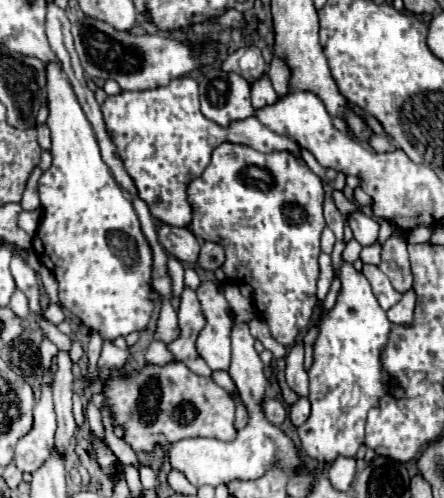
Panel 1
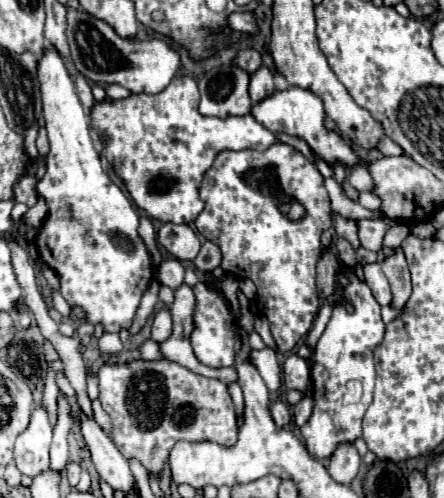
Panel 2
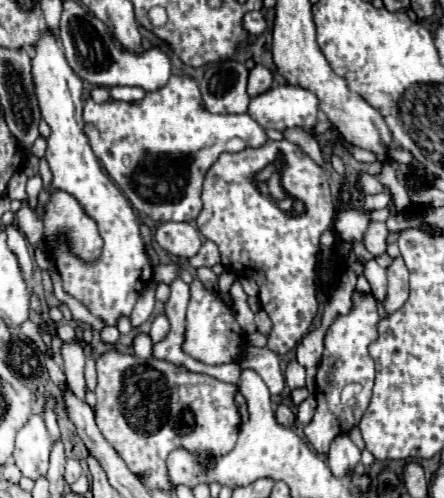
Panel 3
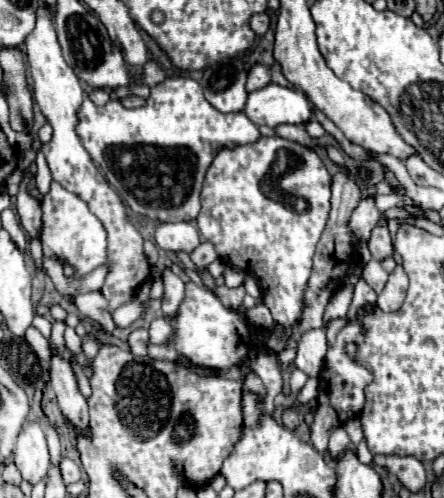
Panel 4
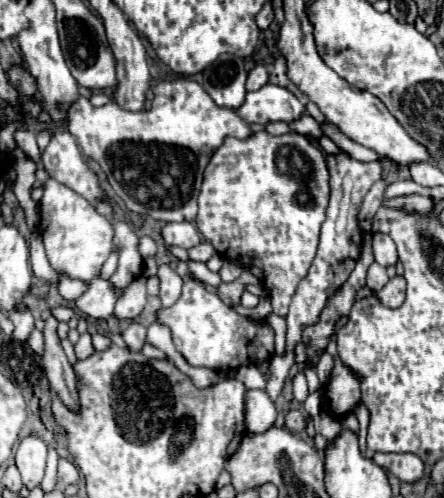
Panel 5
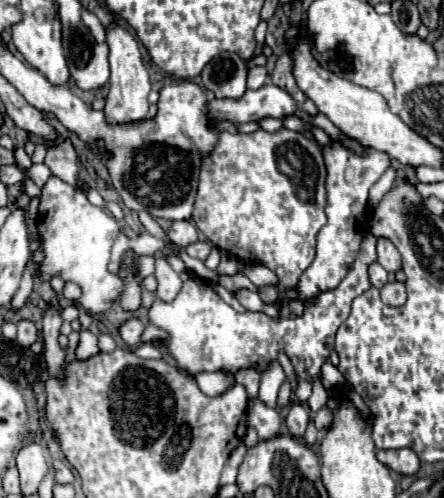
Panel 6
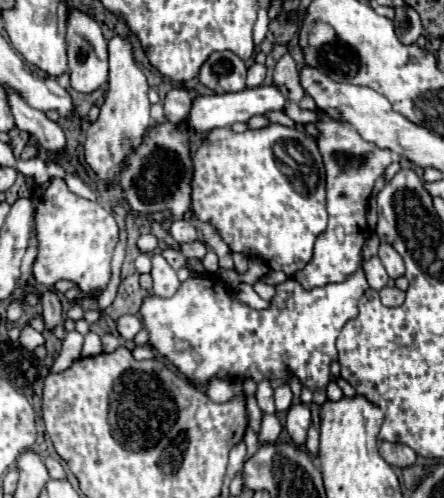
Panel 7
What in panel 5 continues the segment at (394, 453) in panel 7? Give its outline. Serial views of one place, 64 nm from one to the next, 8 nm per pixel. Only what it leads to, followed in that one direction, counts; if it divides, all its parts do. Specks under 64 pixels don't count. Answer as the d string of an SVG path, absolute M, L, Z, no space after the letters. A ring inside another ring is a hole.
M376 452L374 462L380 464L384 470L392 472L394 476L398 476L402 482L416 482L424 474L422 460L410 452L398 452L398 454Z

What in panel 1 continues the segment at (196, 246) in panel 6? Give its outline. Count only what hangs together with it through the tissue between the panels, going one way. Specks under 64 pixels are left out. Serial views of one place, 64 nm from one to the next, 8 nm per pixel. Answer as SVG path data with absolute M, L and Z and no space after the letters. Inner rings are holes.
M204 242L202 250L200 250L200 258L198 258L198 266L202 266L204 270L216 270L224 264L224 250L214 244L214 242Z

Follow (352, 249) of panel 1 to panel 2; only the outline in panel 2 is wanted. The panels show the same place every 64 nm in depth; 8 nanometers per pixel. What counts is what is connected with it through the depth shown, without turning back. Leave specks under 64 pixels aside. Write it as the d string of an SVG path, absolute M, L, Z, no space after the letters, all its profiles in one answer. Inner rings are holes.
M334 212L334 226L332 228L336 230L336 236L346 238L354 248L360 246L360 242L358 242L358 222L356 220L344 218L338 212Z

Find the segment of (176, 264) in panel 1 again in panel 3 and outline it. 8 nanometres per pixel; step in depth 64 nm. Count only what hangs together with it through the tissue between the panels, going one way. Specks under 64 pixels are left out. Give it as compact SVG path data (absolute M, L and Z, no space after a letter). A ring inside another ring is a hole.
M158 264L158 266L154 268L154 280L168 284L168 280L174 280L174 278L178 276L176 270L178 270L176 264Z

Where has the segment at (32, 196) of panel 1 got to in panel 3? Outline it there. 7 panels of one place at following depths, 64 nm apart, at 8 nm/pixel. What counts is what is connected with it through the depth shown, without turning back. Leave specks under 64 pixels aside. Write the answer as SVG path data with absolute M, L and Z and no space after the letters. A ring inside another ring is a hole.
M16 172L8 182L8 196L26 200L26 180L28 180L28 176L24 172Z

